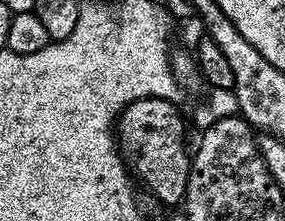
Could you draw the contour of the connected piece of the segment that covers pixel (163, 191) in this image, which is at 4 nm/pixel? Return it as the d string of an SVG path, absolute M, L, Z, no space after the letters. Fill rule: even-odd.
M145 96L128 104L118 116L118 148L135 179L152 191L154 199L179 205L186 194L192 156L190 144L188 148L184 141L184 120L174 105L161 96Z

